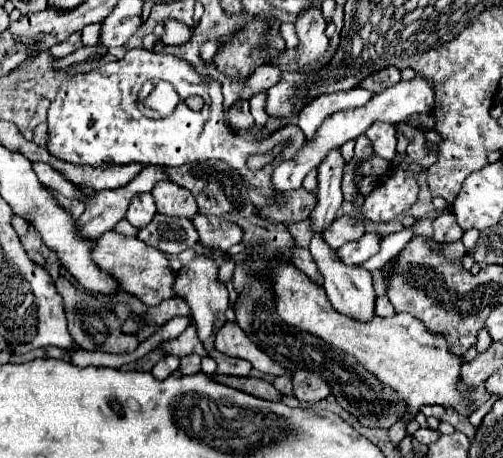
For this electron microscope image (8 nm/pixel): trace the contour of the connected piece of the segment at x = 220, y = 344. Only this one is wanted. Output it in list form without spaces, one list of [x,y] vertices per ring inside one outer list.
[[[227,322],[223,328],[219,328],[219,334],[217,334],[217,340],[215,340],[215,348],[219,352],[223,352],[225,356],[231,356],[231,358],[241,358],[241,360],[247,360],[253,364],[253,368],[257,368],[259,372],[263,374],[273,374],[273,376],[279,376],[279,374],[285,374],[287,370],[283,370],[277,362],[273,362],[263,350],[257,348],[257,344],[253,344],[245,334],[243,330],[239,330],[235,324]]]

